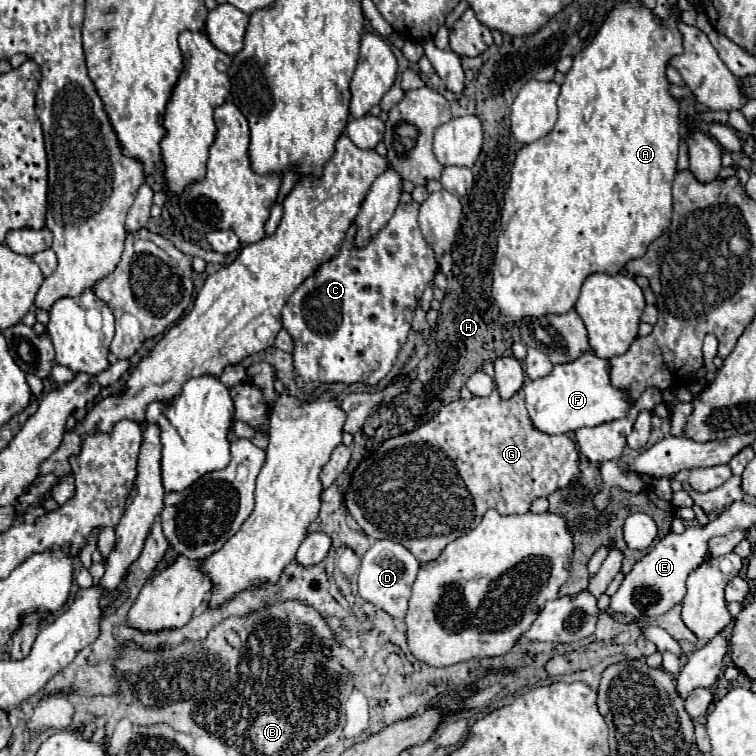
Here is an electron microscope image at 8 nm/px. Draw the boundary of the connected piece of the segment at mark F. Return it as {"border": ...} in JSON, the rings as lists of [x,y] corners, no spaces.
{"border":[[[585,350],[577,360],[557,364],[549,376],[529,382],[525,392],[525,404],[535,428],[547,434],[571,432],[581,426],[597,426],[609,420],[625,418],[633,402],[627,390],[619,390],[609,378],[611,364],[607,358],[599,358],[595,352]]]}

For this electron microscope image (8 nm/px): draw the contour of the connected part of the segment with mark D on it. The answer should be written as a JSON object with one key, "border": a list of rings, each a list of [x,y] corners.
{"border":[[[377,540],[361,560],[359,570],[359,594],[363,600],[375,604],[395,618],[403,618],[407,612],[407,602],[411,596],[411,586],[419,570],[417,558],[405,550],[401,544],[391,540]]]}

